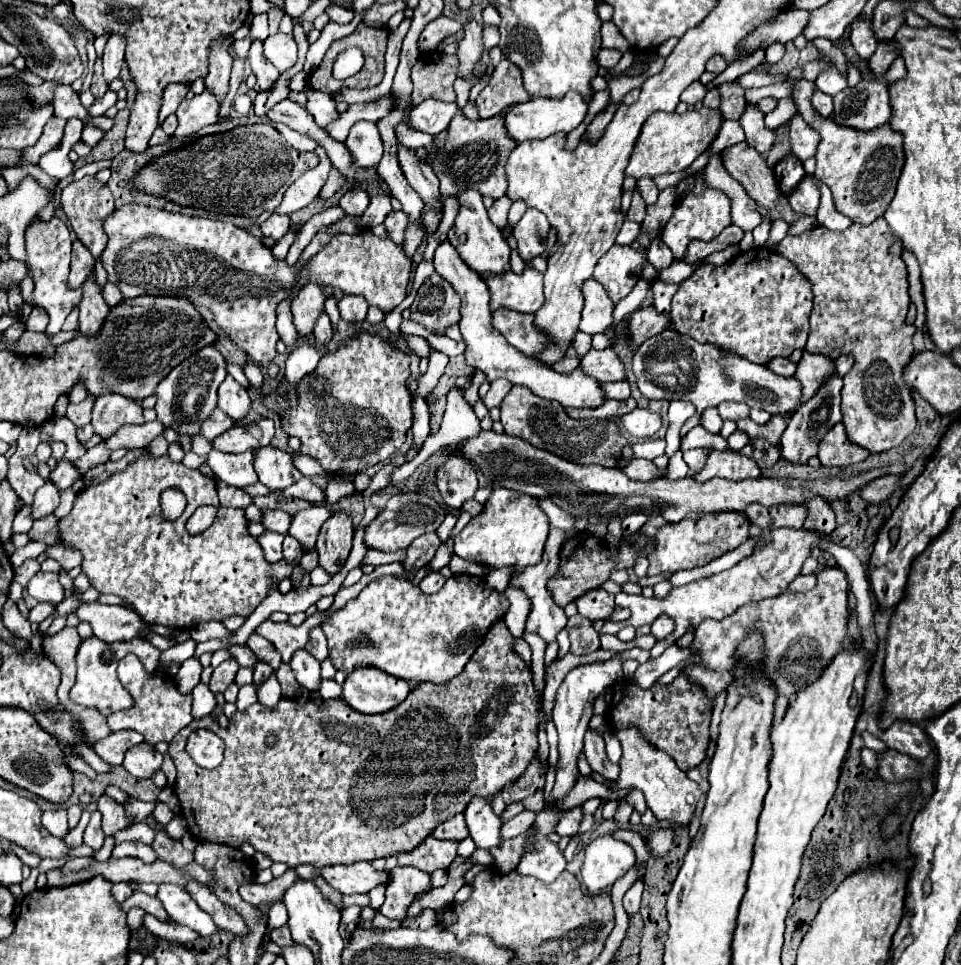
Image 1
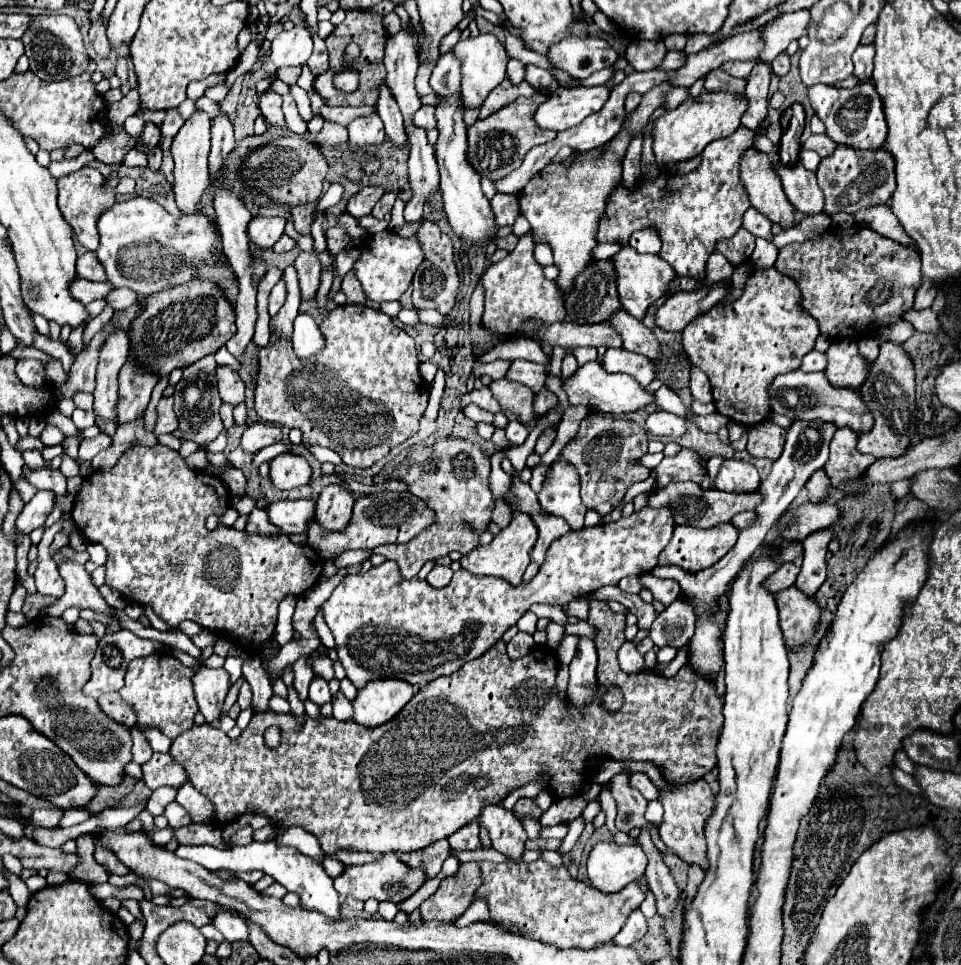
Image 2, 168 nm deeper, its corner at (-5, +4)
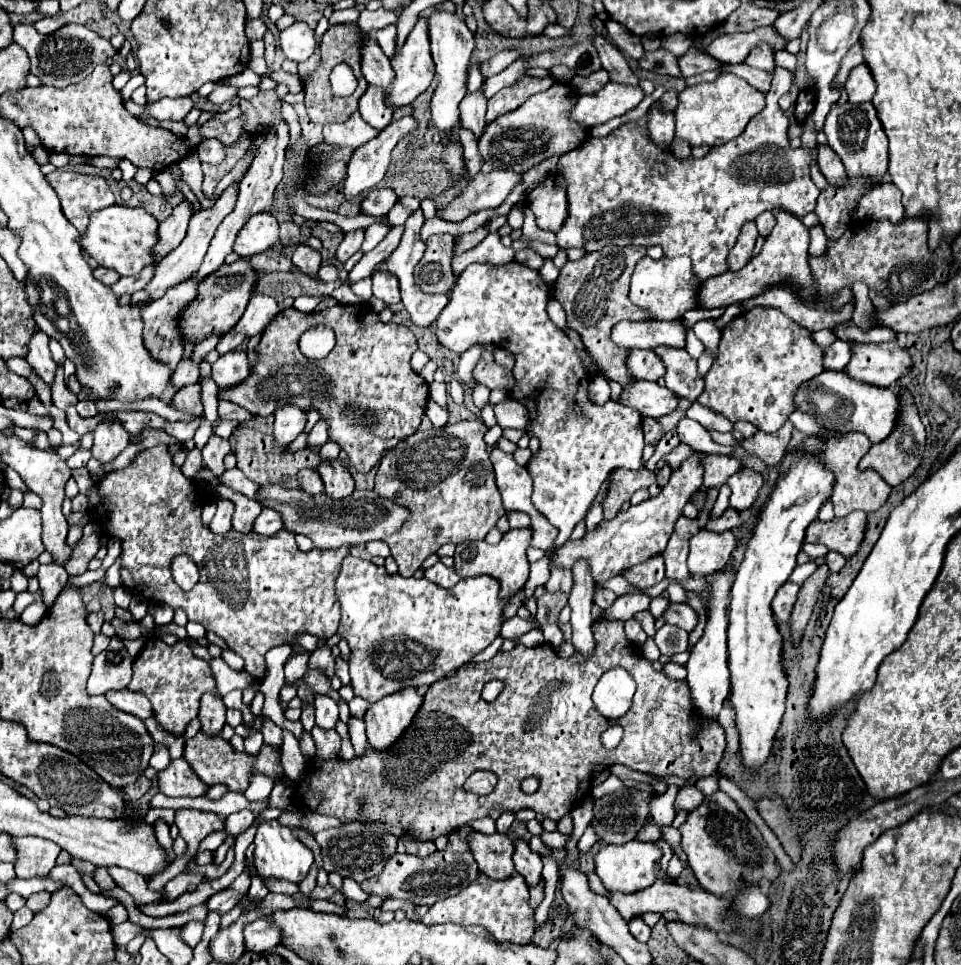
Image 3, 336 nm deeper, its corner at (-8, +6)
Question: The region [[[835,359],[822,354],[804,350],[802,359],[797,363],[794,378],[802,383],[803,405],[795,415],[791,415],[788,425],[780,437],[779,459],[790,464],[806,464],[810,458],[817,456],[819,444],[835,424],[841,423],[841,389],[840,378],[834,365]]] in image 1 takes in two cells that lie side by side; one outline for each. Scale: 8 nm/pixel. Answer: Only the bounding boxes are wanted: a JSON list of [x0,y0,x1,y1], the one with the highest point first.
[[794,350,836,401],[779,374,843,464]]

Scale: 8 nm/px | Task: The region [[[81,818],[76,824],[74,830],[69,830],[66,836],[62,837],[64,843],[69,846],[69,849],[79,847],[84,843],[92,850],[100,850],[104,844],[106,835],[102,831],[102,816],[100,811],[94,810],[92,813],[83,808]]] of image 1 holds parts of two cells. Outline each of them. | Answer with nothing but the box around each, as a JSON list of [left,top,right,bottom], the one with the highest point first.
[[62,808,91,849],[83,809,106,851]]

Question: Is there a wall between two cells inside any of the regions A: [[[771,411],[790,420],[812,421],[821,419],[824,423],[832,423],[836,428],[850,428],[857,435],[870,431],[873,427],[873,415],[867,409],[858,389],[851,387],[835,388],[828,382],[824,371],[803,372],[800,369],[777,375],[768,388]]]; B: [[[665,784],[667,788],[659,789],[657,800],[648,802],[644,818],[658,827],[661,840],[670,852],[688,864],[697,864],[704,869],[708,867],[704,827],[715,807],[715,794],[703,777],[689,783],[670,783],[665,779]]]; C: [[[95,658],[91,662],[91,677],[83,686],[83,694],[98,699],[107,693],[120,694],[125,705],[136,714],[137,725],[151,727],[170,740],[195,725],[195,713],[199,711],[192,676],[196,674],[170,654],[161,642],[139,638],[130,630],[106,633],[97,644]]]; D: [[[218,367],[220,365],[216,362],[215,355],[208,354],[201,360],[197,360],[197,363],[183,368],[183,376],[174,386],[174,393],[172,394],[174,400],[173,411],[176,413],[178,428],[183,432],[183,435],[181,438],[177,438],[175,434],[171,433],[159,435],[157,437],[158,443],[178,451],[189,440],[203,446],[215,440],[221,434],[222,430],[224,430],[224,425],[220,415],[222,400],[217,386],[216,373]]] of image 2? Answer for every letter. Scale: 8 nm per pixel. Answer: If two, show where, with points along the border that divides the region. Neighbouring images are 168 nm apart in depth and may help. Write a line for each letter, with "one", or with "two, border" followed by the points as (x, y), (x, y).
A: one
B: two, border (656, 800), (661, 804), (663, 811), (658, 826)
C: two, border (166, 651), (161, 650), (144, 656), (136, 656), (125, 668), (123, 684), (118, 693)
D: one

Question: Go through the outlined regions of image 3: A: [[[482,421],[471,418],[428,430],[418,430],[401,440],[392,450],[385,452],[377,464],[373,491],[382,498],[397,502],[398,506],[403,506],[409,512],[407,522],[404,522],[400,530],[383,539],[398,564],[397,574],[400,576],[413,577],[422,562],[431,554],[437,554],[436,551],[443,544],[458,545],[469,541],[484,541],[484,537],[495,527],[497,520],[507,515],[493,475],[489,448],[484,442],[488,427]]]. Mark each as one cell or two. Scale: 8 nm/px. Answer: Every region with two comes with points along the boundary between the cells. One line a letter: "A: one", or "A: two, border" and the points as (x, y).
A: one

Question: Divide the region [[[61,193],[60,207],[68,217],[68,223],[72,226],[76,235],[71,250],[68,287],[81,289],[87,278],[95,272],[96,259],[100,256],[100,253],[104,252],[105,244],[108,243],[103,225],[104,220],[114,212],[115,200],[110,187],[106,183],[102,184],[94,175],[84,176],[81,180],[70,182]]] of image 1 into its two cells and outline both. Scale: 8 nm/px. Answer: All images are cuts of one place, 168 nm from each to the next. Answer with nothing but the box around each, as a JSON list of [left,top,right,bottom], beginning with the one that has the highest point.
[[59,175,115,258],[68,240,96,289]]

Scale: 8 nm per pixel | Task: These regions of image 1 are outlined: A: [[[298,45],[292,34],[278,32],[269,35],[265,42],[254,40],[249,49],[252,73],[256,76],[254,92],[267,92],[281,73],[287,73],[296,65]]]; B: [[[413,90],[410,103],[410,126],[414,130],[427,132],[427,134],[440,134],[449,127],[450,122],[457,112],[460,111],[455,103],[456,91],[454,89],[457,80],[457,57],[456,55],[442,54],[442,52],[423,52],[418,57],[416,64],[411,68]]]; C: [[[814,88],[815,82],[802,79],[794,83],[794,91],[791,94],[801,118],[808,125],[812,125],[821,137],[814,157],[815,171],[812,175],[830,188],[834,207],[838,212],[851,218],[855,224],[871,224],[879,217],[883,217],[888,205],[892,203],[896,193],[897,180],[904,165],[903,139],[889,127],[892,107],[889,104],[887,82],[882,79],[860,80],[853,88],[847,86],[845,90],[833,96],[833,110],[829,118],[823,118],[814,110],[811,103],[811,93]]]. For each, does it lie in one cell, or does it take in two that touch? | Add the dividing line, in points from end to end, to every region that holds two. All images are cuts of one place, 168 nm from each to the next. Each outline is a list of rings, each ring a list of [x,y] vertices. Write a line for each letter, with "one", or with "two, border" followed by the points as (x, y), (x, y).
A: two, border (263, 43), (262, 53), (264, 57), (281, 72)
B: two, border (454, 103), (428, 98), (416, 105), (410, 106)
C: two, border (828, 118), (838, 126), (865, 131), (874, 130), (888, 123)

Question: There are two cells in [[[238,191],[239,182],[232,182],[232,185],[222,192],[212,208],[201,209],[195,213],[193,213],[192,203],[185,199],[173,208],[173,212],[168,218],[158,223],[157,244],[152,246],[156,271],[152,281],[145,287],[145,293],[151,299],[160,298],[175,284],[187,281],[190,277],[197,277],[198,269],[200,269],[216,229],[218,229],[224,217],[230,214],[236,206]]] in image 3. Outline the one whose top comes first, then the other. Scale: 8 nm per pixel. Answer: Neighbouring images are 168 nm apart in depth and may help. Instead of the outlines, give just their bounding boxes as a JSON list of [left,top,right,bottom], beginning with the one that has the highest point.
[[145,182,239,299],[152,199,193,263]]

